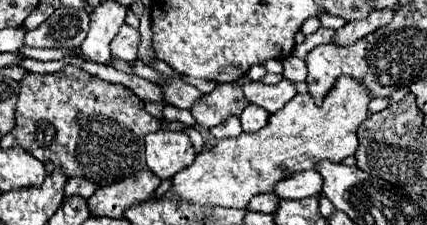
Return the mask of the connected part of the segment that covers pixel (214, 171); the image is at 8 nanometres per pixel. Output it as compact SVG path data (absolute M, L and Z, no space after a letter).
M341 77L326 96L326 103L317 107L313 103L313 97L309 93L295 95L283 109L273 113L269 117L269 123L257 131L257 133L241 133L237 139L223 139L217 141L215 147L209 151L197 153L195 161L177 173L173 177L173 185L169 189L169 195L177 195L179 199L185 199L189 203L199 205L221 205L221 207L247 207L251 197L261 193L273 193L275 185L287 177L291 177L295 171L313 169L319 161L327 159L331 163L341 163L345 157L355 155L357 151L357 129L359 125L369 117L367 103L371 101L371 95L363 85L355 83L355 79Z

